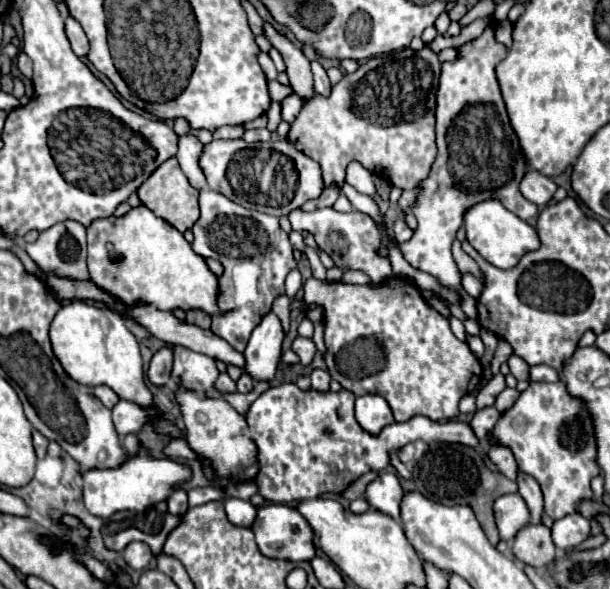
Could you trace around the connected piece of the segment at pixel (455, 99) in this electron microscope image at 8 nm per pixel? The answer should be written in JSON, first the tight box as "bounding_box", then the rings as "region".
{"bounding_box":[400,27,538,319],"region":[[[488,27],[478,39],[464,45],[456,61],[442,63],[442,73],[436,91],[438,155],[432,163],[428,177],[418,183],[420,199],[416,199],[416,203],[412,205],[412,213],[418,219],[414,237],[400,245],[404,259],[412,267],[430,273],[434,279],[438,279],[442,287],[460,295],[460,307],[470,319],[476,319],[478,315],[476,299],[472,299],[464,291],[462,273],[450,253],[456,231],[462,225],[464,211],[480,201],[498,199],[508,211],[512,211],[524,221],[538,215],[538,207],[524,199],[524,195],[520,195],[520,179],[528,171],[528,165],[524,163],[522,149],[512,149],[516,135],[510,133],[510,119],[496,79],[496,65],[504,57],[506,47],[496,43],[494,29]]]}

